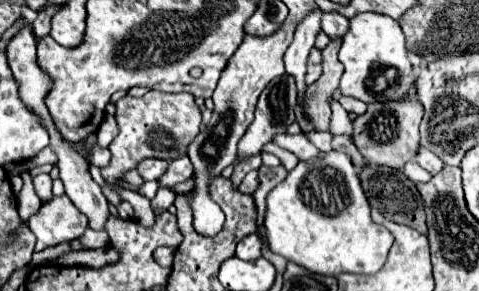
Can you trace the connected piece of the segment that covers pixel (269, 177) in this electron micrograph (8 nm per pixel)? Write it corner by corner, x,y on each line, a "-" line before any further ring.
261,166
259,170
259,188
255,190
253,198
255,198
255,208
257,208
257,228
263,236
263,240
267,242
267,236
265,236
265,228
263,228
263,214
265,214
265,198
269,194
269,190
273,186
277,186
279,182
285,180
287,176
287,170
283,166
277,166
277,168
269,168
269,166

